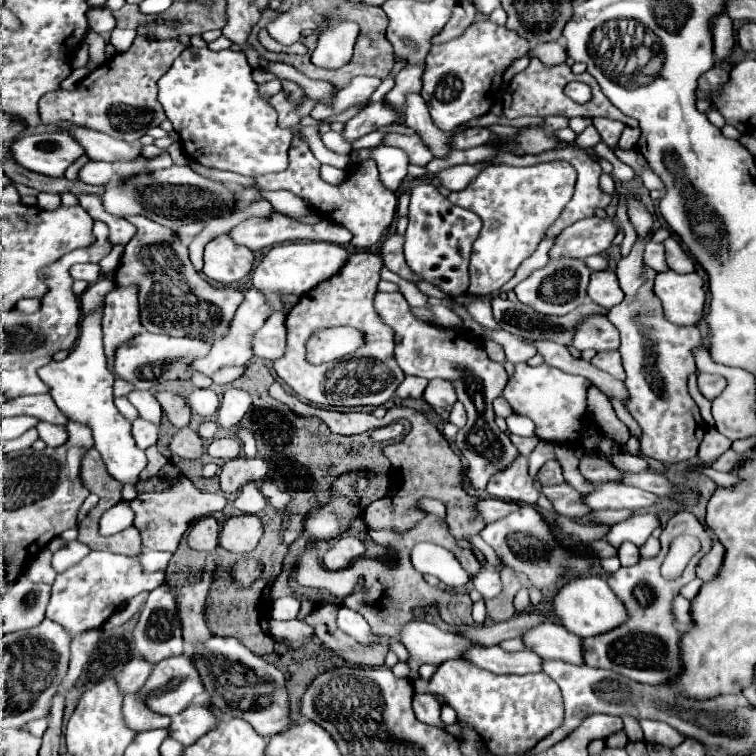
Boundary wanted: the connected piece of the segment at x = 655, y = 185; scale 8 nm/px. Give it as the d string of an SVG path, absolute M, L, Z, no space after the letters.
M644 164L640 178L642 178L642 182L644 182L644 186L646 186L648 190L662 190L662 188L664 188L662 182L660 182L660 178L648 168L648 164Z

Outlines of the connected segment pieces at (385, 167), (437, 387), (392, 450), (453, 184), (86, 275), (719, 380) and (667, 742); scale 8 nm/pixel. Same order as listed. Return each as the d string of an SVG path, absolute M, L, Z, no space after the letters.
M378 146L378 148L368 148L368 150L358 150L352 152L350 156L374 156L380 172L380 182L386 190L396 192L406 176L408 168L408 158L402 150L390 148L390 146Z
M430 380L426 390L424 390L424 400L432 406L432 408L450 408L456 402L456 392L450 386L450 382L446 380Z
M274 382L270 386L270 396L276 398L278 402L290 406L296 414L322 418L326 422L326 426L332 432L336 432L336 434L356 434L358 428L362 428L362 430L374 430L374 428L388 426L390 422L402 420L402 418L412 424L412 430L404 436L402 442L390 444L390 446L386 446L382 450L384 456L390 460L390 464L394 468L390 472L394 486L390 486L390 492L388 492L386 498L376 500L374 504L370 504L364 510L364 522L368 524L368 528L394 528L394 530L402 532L406 528L416 526L420 522L422 514L410 514L410 510L412 510L412 506L414 506L414 502L418 498L430 496L430 498L438 498L448 508L448 526L450 526L452 536L456 536L456 538L468 538L468 536L478 534L482 530L484 522L478 518L478 514L474 514L474 502L478 498L476 496L468 496L462 490L462 486L460 486L460 482L462 482L462 478L460 478L460 472L462 472L460 458L454 454L454 450L450 448L450 444L438 432L438 428L434 424L430 424L428 418L422 412L412 410L412 408L398 408L398 406L390 408L384 418L376 418L374 414L368 414L368 412L330 412L330 410L314 408L310 404L300 402L296 396L288 394L282 388L282 384L278 384L278 382Z
M462 164L462 166L450 166L450 168L444 168L436 174L436 178L440 180L440 184L448 190L462 190L466 188L466 184L484 168L486 164L474 164L474 166L468 166L468 164Z
M74 264L70 268L72 280L86 280L86 282L96 282L100 278L100 266L98 264Z
M700 374L698 376L698 388L708 400L718 396L724 390L724 386L726 386L726 380L722 376L716 376L716 374Z
M638 720L638 724L642 726L646 740L650 742L658 742L664 744L668 748L676 748L682 744L682 740L686 738L684 734L678 734L672 726L664 724L664 722L656 722L656 720Z

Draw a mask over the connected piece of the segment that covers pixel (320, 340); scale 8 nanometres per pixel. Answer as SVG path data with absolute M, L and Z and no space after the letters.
M330 328L316 332L312 338L312 346L308 346L308 362L322 364L322 362L334 362L344 358L346 354L354 352L358 346L362 346L364 338L354 328Z

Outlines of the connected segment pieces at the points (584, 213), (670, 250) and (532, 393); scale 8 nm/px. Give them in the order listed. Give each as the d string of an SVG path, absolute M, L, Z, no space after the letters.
M554 148L554 150L548 150L548 152L542 152L542 154L526 154L526 156L512 156L512 154L500 154L498 158L494 158L492 162L502 162L502 164L512 164L512 166L532 166L534 164L539 164L542 162L552 161L552 160L566 160L568 164L572 164L578 172L578 180L576 180L576 190L574 190L574 196L572 200L568 202L566 210L562 212L562 218L558 218L558 222L554 222L554 226L550 226L550 230L546 232L546 236L556 236L560 234L566 226L578 222L580 218L588 218L594 214L594 208L606 208L612 200L612 196L600 192L598 188L598 178L602 174L602 168L596 160L592 160L584 150L580 148Z
M666 238L664 242L664 248L666 248L666 262L668 262L668 268L678 272L678 274L686 274L686 272L694 272L694 260L682 250L682 246L678 244L676 238Z
M516 364L514 374L508 378L502 396L512 406L514 414L526 416L536 424L536 436L546 442L572 442L578 440L580 448L592 450L600 432L588 424L586 418L586 388L590 380L582 376L566 374L554 366L540 364L536 368L528 364Z

